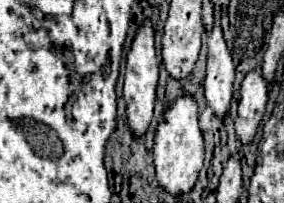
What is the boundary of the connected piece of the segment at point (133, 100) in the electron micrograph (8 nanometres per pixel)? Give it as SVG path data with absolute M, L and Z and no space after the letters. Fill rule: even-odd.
M148 17L142 19L138 25L134 43L126 57L126 73L124 73L124 101L128 111L128 125L136 135L146 133L150 121L152 121L152 109L154 109L154 97L156 97L156 83L158 83L158 61L156 61L156 49L154 49L154 27Z

